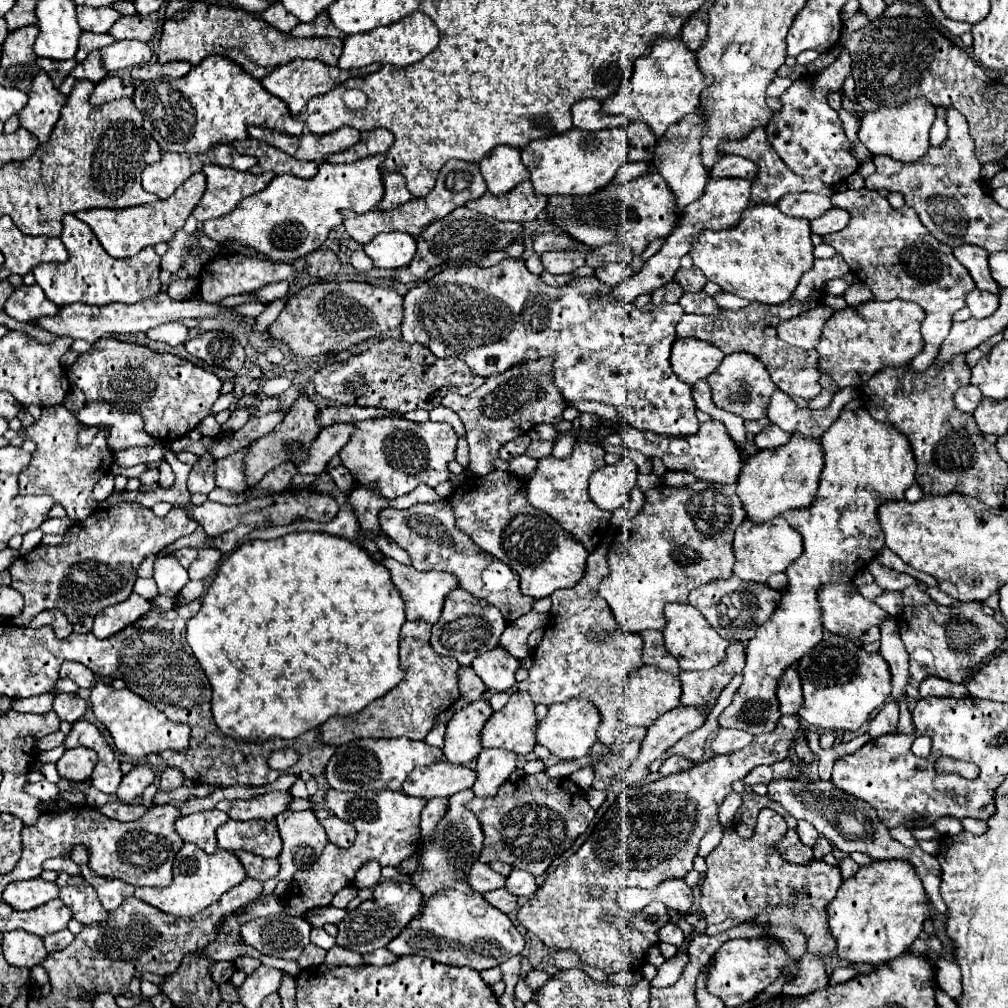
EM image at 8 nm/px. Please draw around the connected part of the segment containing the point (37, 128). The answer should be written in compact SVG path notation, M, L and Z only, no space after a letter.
M38 72L38 76L32 82L30 100L24 106L20 116L20 126L32 132L40 144L48 142L58 118L60 110L66 102L66 96L52 84L46 72Z

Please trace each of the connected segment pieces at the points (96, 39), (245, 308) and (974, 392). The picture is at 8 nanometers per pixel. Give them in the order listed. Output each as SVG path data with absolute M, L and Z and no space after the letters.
M82 32L80 46L76 52L76 62L82 62L92 50L100 50L104 46L110 46L114 40L110 34L94 34L94 32Z
M252 302L252 303L242 304L240 306L234 307L234 309L237 312L240 312L240 314L244 314L247 317L256 318L262 312L264 312L266 307L267 307L266 304L261 304L258 302Z
M964 386L960 388L956 394L954 394L954 402L956 402L956 408L962 410L962 412L974 412L974 408L980 404L982 400L982 392L976 388L976 386Z

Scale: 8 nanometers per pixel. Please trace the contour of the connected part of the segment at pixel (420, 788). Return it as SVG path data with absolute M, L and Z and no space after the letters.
M436 762L432 766L414 768L408 774L408 780L402 786L402 792L408 796L420 796L420 798L450 798L452 794L472 788L476 780L476 772L468 766L456 766L450 762Z

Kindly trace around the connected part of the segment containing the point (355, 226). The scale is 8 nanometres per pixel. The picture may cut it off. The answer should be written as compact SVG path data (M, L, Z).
M452 158L452 160L448 160L442 166L442 170L438 174L438 180L436 180L436 186L434 186L434 190L426 198L410 200L410 202L406 202L406 204L398 206L398 208L392 208L392 210L372 210L372 212L366 212L366 214L356 214L352 210L344 210L342 212L342 216L344 216L344 228L350 234L350 238L354 238L360 244L370 242L378 232L394 232L394 230L400 230L400 232L418 236L434 220L444 218L454 208L464 206L468 200L476 200L476 198L480 198L484 194L486 194L486 182L484 182L484 178L480 174L478 164Z

